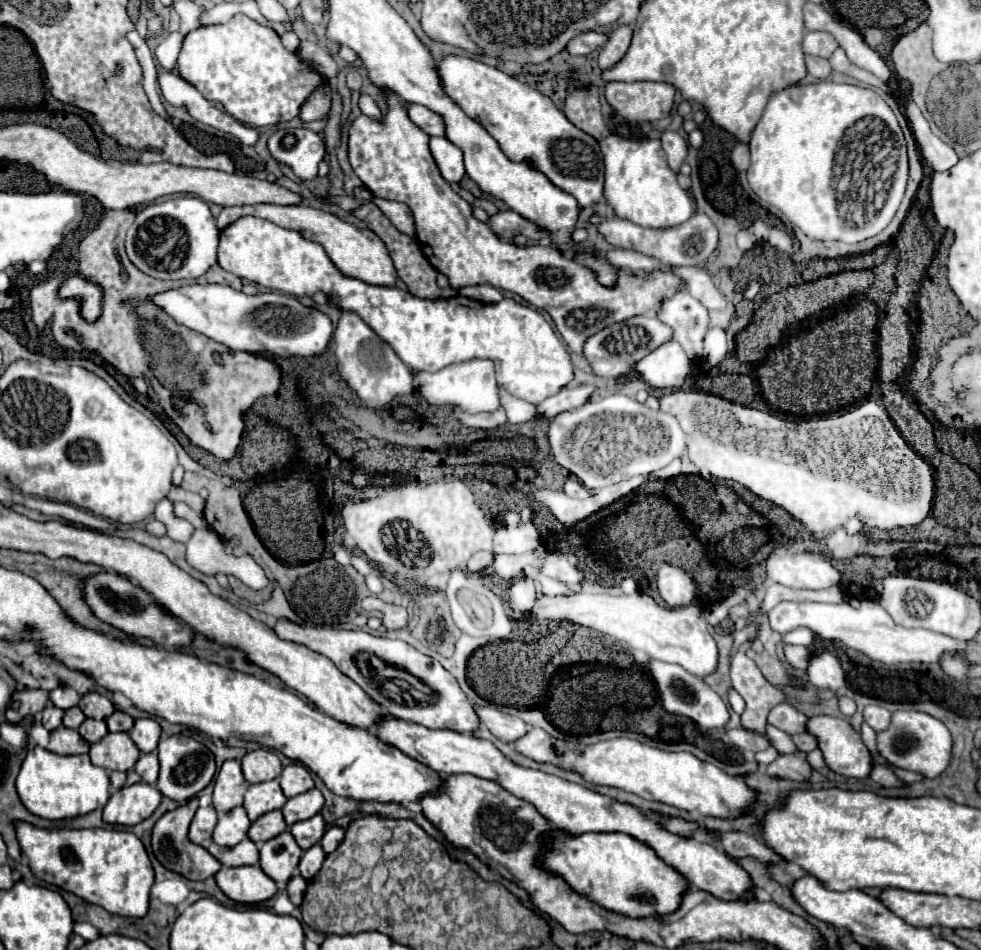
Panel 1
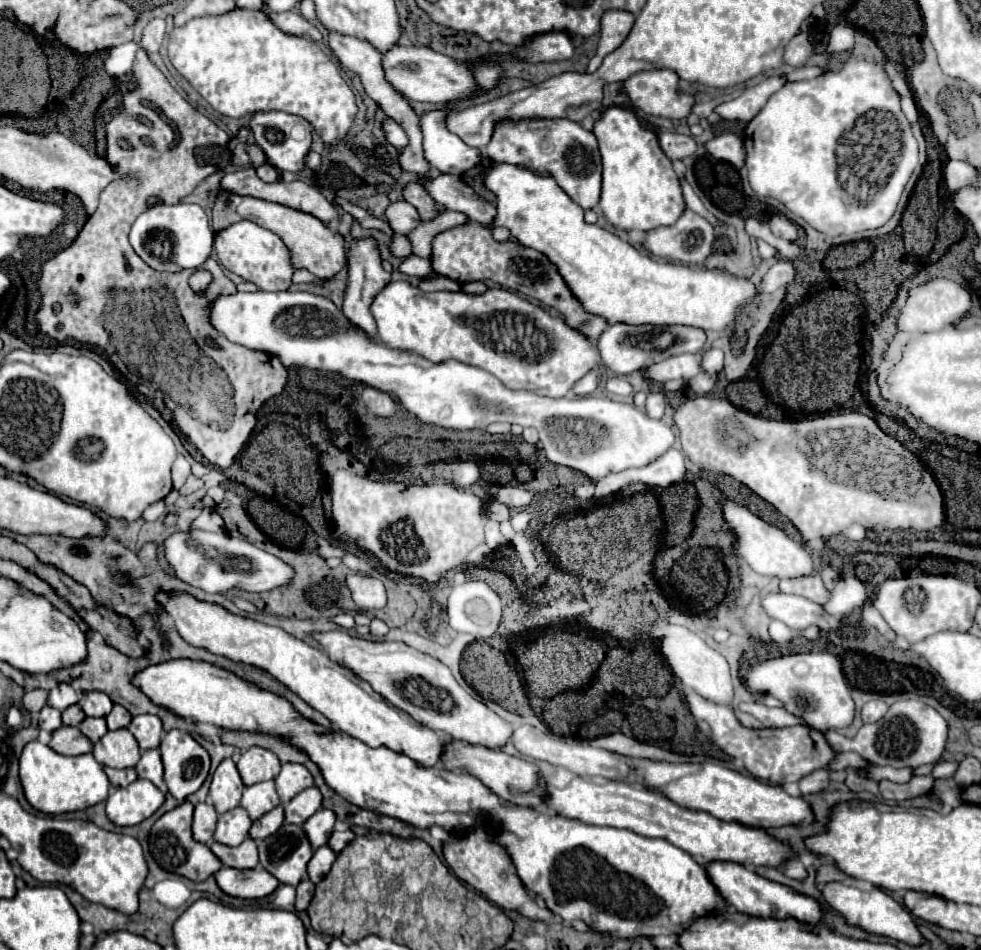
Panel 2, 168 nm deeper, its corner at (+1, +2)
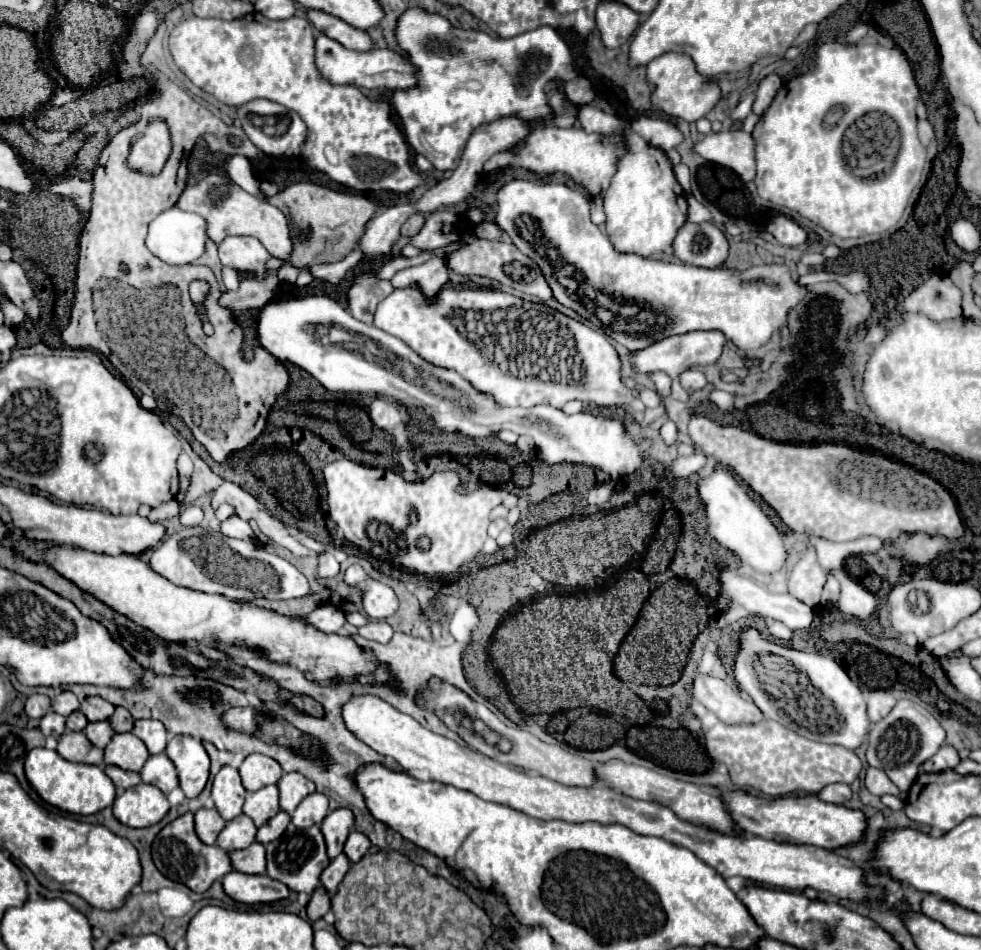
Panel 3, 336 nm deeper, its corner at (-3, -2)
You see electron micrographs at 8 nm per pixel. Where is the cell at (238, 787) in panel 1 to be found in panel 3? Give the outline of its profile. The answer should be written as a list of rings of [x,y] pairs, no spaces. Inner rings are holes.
[[[224,766],[212,784],[212,798],[216,804],[216,810],[224,820],[232,820],[242,812],[242,804],[246,798],[246,790],[240,782],[238,770]]]

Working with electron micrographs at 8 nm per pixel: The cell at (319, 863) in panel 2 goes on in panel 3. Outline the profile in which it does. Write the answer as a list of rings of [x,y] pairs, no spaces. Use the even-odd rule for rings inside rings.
[[[340,854],[340,856],[334,858],[334,860],[328,864],[328,868],[324,870],[324,874],[322,874],[322,884],[324,884],[324,888],[328,890],[330,896],[334,896],[334,894],[338,892],[338,884],[340,884],[342,878],[346,876],[348,868],[350,868],[348,856],[346,856],[346,854]]]

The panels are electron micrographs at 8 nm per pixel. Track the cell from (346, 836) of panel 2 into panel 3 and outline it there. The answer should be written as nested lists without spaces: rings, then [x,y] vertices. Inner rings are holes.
[[[352,832],[346,840],[346,846],[344,846],[344,854],[350,858],[350,862],[360,862],[360,858],[370,850],[372,842],[368,840],[368,836],[360,834],[360,832]]]

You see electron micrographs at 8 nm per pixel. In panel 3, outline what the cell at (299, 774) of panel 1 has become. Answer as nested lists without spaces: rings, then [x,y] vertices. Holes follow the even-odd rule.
[[[290,772],[290,774],[284,774],[278,782],[278,788],[280,788],[280,808],[288,814],[292,814],[296,810],[296,806],[316,790],[314,782],[304,778],[302,774],[298,772]]]

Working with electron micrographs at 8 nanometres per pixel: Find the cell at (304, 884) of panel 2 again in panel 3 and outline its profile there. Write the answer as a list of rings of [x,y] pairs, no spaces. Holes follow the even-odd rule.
[[[322,886],[314,890],[314,894],[312,894],[310,904],[308,904],[306,910],[308,910],[308,918],[310,920],[322,918],[330,910],[330,896],[328,896],[328,892]]]

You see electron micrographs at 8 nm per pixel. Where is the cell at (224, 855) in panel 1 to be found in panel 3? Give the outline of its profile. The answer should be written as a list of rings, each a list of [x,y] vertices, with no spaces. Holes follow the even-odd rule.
[[[254,842],[244,850],[230,852],[232,866],[244,874],[266,874],[266,850],[264,844]]]

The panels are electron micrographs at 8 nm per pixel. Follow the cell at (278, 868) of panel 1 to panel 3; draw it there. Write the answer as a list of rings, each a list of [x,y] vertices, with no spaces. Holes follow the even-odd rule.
[[[292,824],[278,840],[266,844],[266,860],[268,860],[268,876],[270,878],[286,884],[294,892],[306,892],[306,894],[312,894],[320,886],[320,874],[330,864],[320,828],[310,826],[310,828],[300,830]]]

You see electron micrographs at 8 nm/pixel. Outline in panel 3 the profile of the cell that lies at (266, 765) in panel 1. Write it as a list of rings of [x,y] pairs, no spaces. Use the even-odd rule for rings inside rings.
[[[250,754],[238,768],[242,784],[248,792],[256,792],[268,784],[276,784],[282,776],[282,768],[274,758],[264,754]]]

